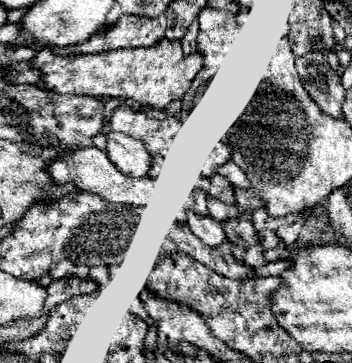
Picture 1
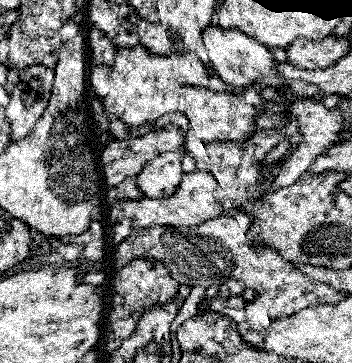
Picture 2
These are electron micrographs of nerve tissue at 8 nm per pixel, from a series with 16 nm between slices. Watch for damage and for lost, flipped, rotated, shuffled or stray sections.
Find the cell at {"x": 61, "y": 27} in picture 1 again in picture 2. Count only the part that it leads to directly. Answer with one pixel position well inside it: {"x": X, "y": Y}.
{"x": 235, "y": 59}

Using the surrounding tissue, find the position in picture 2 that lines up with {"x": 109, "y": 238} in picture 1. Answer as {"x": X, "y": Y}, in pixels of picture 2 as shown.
{"x": 194, "y": 261}

